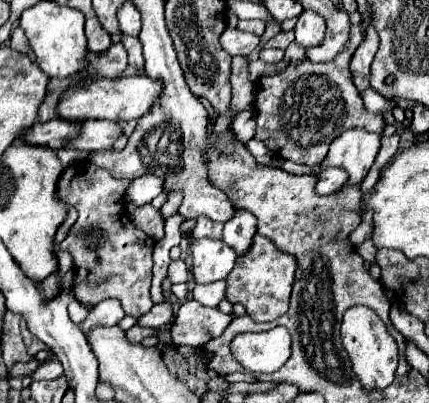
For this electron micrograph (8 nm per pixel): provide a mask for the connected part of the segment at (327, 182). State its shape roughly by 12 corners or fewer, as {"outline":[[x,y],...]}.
{"outline":[[342,168],[318,174],[314,190],[320,196],[338,192],[346,182]]}

